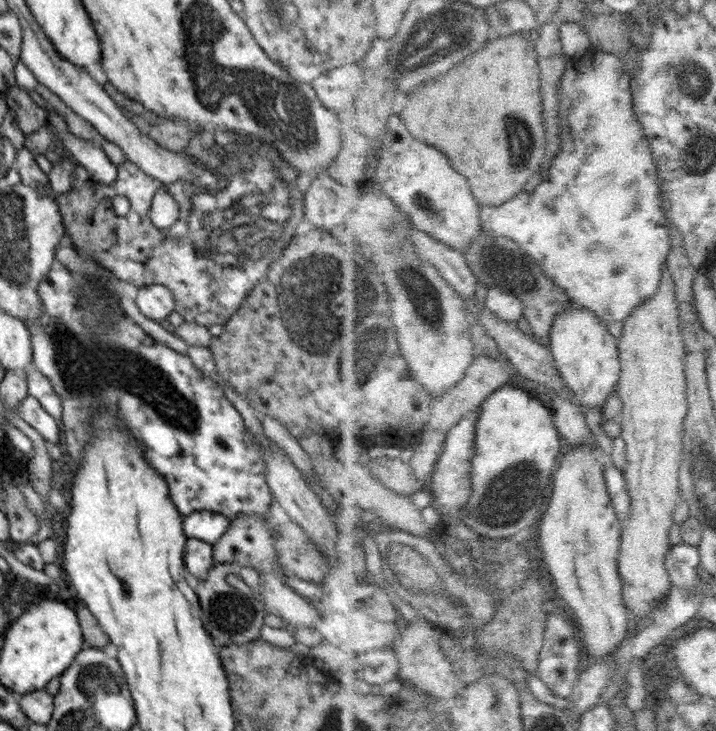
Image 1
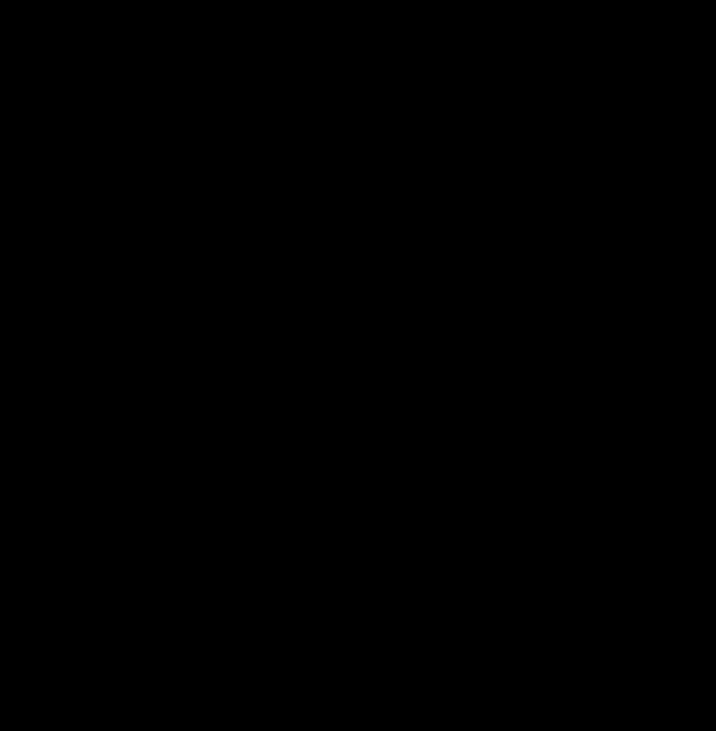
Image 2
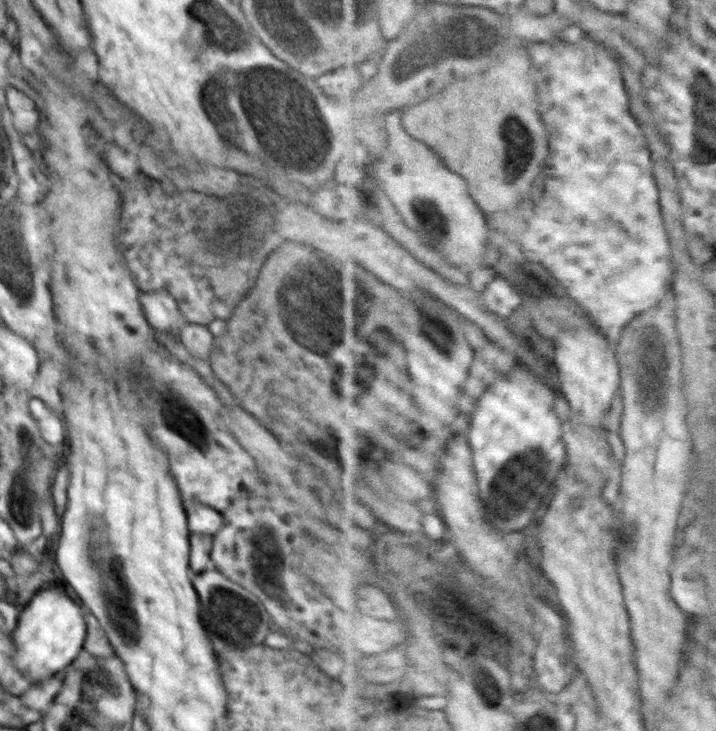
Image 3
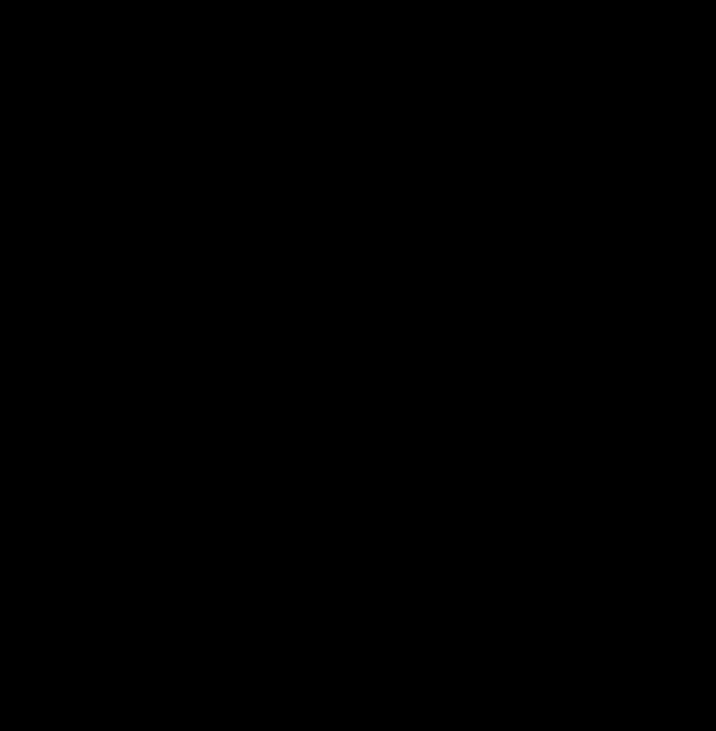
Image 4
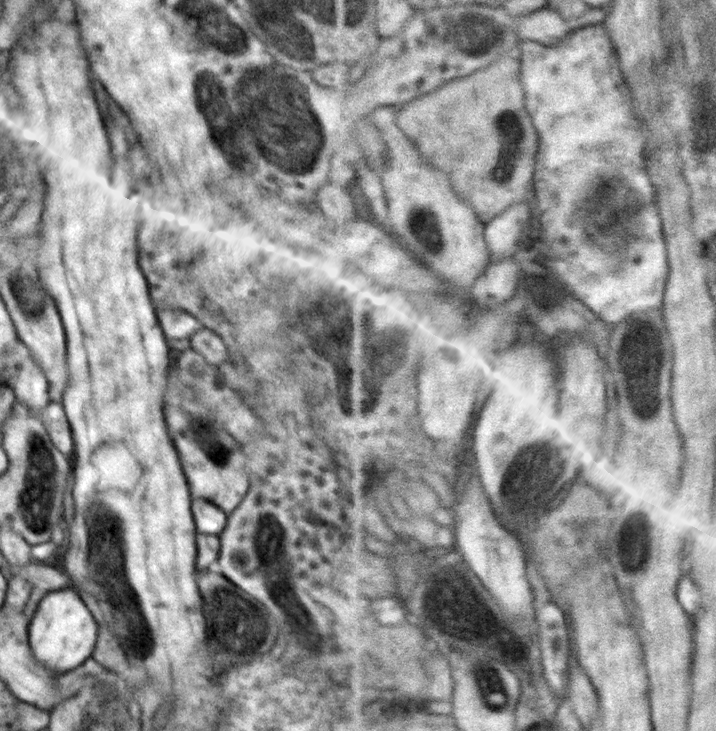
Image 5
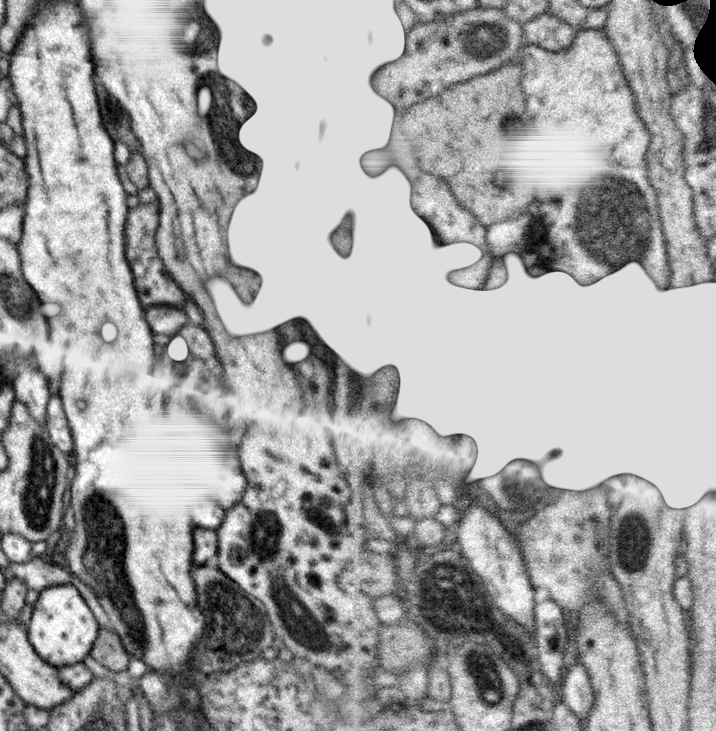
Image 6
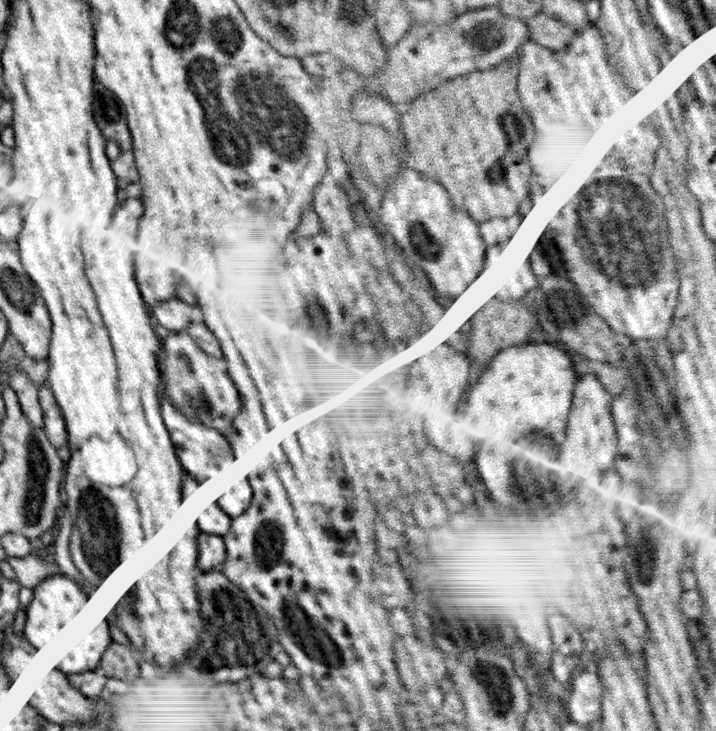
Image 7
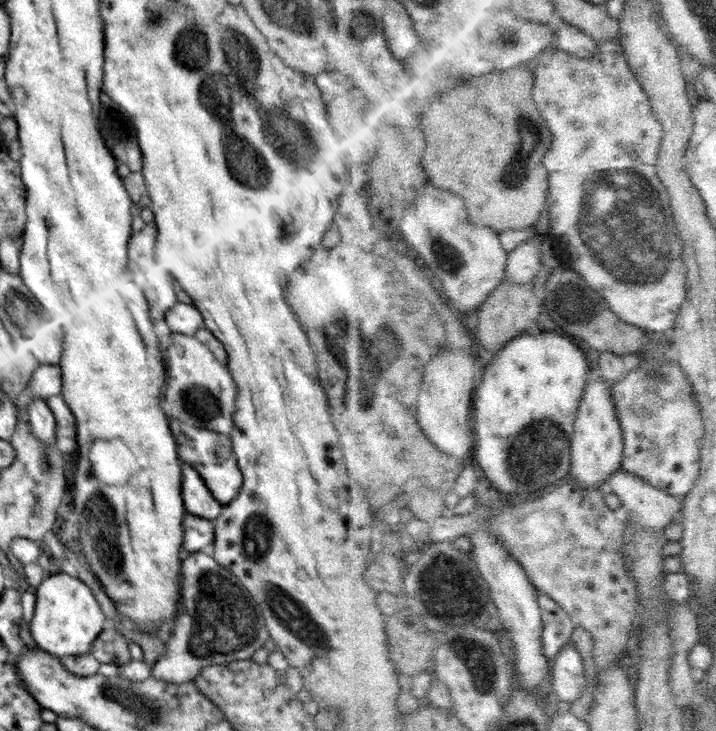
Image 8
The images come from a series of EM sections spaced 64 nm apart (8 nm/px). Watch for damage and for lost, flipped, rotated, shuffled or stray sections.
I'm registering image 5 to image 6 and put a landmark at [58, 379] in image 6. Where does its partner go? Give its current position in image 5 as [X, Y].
[59, 384]

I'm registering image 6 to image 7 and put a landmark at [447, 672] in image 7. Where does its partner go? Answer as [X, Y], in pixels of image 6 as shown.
[435, 658]

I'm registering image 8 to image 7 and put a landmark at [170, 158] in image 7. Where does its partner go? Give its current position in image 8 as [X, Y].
[182, 176]

